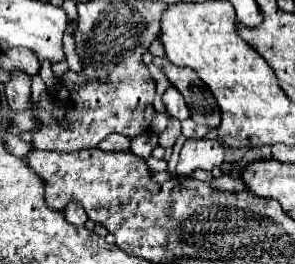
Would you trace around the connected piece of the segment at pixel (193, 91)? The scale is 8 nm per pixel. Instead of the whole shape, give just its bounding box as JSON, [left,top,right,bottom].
[153,58,221,130]

